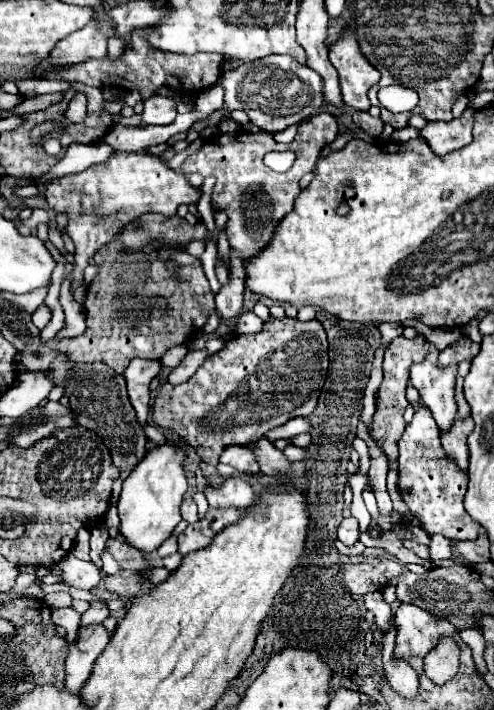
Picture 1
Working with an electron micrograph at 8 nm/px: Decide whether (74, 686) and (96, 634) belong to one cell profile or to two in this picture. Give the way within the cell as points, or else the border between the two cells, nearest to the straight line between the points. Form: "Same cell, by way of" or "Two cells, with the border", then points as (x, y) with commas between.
Same cell, by way of (88, 659)

